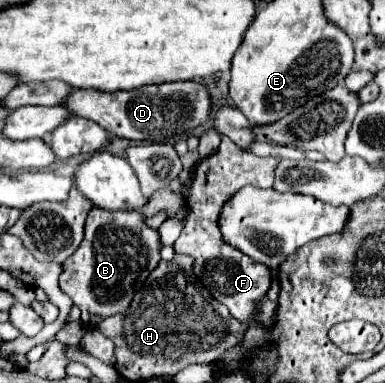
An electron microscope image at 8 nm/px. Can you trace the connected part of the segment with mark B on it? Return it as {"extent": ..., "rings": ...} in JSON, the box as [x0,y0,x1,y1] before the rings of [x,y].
{"extent":[60,207,160,319],"rings":[[[92,207],[86,219],[84,241],[74,251],[74,255],[64,261],[64,273],[60,275],[60,289],[80,307],[90,313],[90,317],[106,319],[114,313],[124,313],[134,297],[134,293],[142,287],[154,265],[160,261],[160,241],[158,231],[146,227],[144,217],[136,211],[106,211],[100,207]]]}

